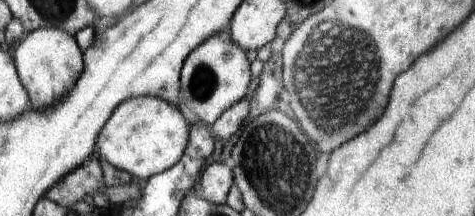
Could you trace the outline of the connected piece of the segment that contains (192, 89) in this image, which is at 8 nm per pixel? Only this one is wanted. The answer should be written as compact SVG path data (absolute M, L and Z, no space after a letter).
M227 31L202 42L189 54L181 70L181 90L185 92L182 107L190 119L213 126L225 112L249 96L250 63L246 52L231 42Z

